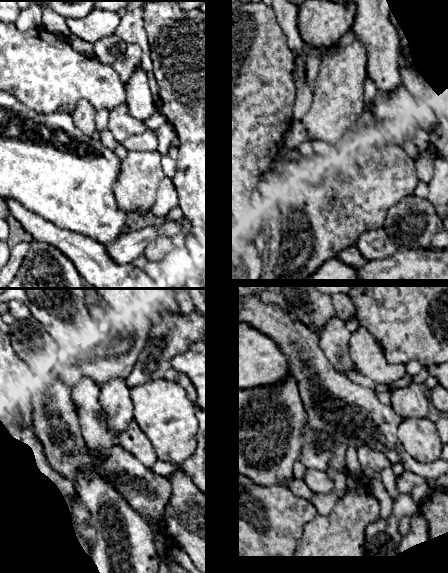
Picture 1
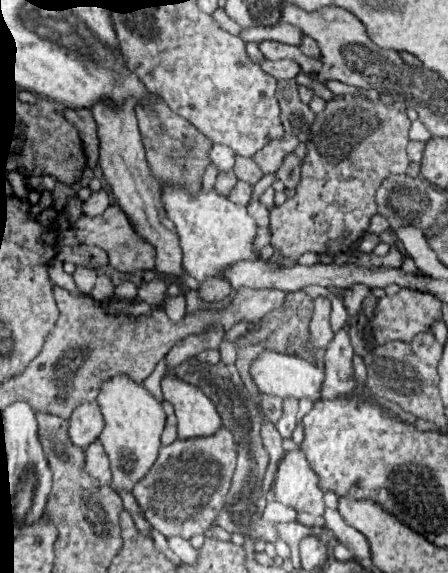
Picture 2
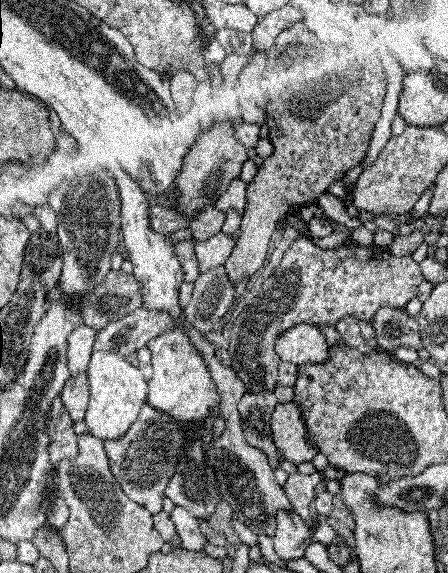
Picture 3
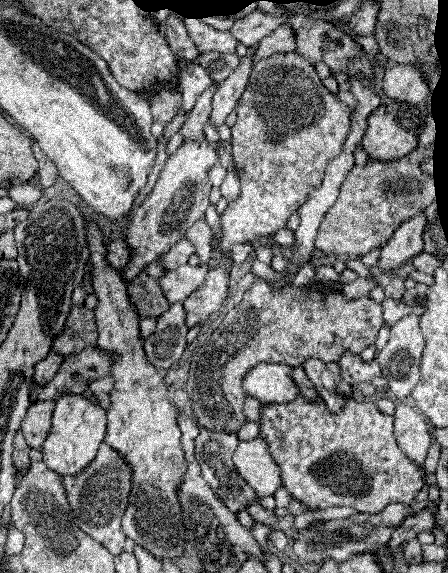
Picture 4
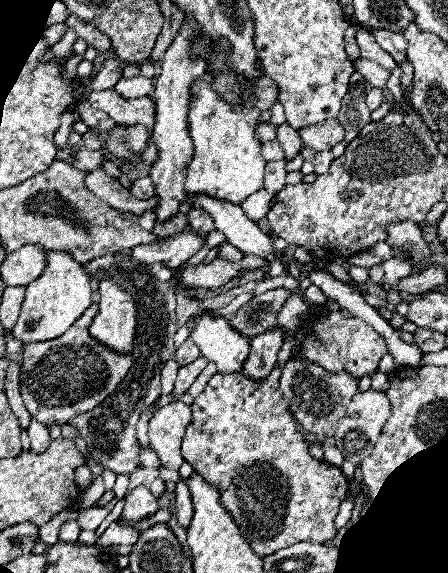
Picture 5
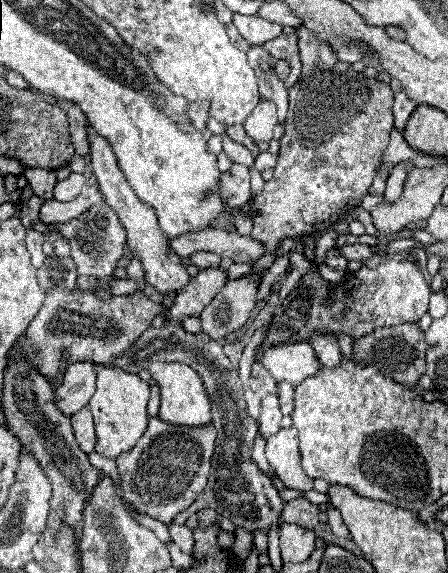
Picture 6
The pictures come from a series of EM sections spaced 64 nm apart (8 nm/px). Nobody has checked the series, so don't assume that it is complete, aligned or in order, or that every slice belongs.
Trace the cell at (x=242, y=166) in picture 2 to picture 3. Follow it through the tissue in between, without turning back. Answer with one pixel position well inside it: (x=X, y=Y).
(x=249, y=134)

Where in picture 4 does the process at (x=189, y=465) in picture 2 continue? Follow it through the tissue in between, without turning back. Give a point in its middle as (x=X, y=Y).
(x=99, y=495)

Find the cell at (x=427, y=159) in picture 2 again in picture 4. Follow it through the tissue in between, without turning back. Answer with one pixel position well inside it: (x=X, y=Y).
(x=393, y=130)

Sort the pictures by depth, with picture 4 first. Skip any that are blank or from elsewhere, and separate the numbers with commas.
4, 3, 1, 6, 5, 2

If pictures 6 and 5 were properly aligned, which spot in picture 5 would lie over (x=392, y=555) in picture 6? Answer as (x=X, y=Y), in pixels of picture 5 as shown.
(x=210, y=571)

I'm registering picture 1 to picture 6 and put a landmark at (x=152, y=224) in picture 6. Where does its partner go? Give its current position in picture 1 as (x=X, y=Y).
(x=92, y=245)

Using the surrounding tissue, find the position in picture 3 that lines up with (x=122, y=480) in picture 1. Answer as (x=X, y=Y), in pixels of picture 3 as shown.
(x=46, y=424)

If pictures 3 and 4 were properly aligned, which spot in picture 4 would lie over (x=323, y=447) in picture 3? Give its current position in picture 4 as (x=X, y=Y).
(x=282, y=482)

